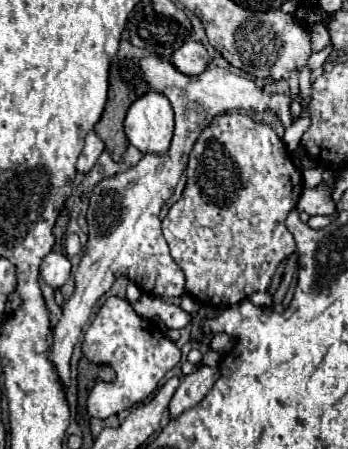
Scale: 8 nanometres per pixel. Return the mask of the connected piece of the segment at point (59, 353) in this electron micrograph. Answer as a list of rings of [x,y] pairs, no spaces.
[[[158,56],[142,58],[140,68],[150,82],[150,86],[164,94],[176,114],[176,130],[172,144],[164,156],[150,156],[146,154],[136,166],[102,178],[90,196],[88,206],[88,242],[82,254],[82,260],[78,264],[78,270],[74,272],[74,292],[62,306],[62,316],[58,324],[54,326],[52,346],[48,352],[48,360],[52,362],[58,382],[62,384],[62,390],[68,392],[70,386],[70,356],[74,350],[74,344],[78,342],[82,328],[86,326],[92,308],[98,304],[98,300],[112,288],[114,280],[119,276],[127,276],[138,281],[143,293],[156,296],[156,298],[170,298],[170,296],[182,296],[184,294],[184,274],[174,264],[168,244],[162,236],[162,222],[160,222],[160,210],[166,204],[166,200],[174,194],[174,188],[188,164],[188,154],[194,146],[194,140],[206,128],[206,124],[222,112],[236,110],[236,108],[252,108],[252,110],[266,110],[276,108],[278,116],[284,126],[290,126],[290,96],[276,94],[268,96],[262,92],[252,80],[234,74],[226,68],[208,68],[202,72],[202,76],[182,76],[170,62],[160,60]]]

